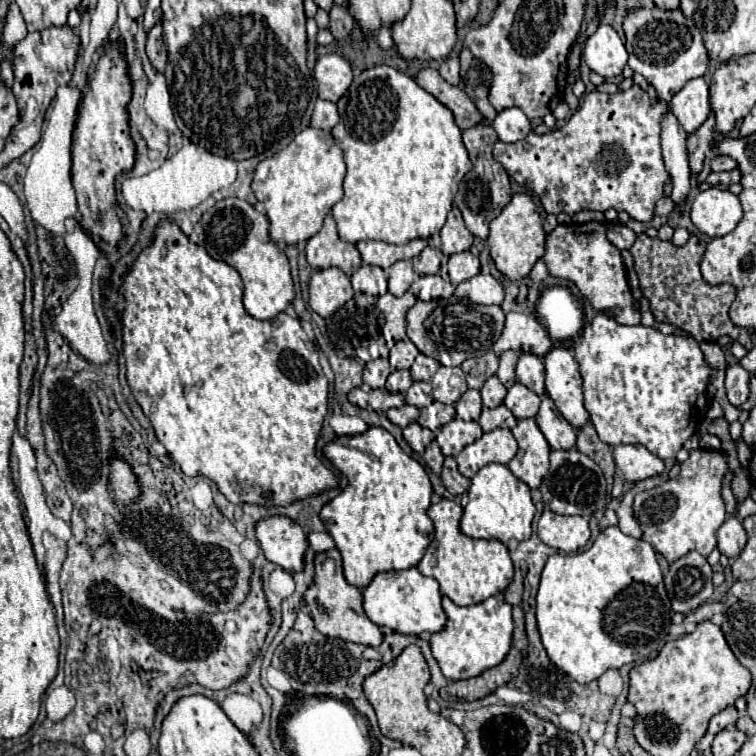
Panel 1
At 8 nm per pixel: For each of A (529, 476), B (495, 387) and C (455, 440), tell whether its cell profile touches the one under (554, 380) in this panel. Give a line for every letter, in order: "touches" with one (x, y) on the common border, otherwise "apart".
A: apart
B: apart
C: apart

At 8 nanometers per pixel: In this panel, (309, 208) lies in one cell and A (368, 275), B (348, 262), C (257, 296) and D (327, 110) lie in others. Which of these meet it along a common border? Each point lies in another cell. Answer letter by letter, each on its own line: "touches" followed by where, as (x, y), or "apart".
A: apart
B: touches (318, 230)
C: touches (268, 234)
D: touches (319, 129)

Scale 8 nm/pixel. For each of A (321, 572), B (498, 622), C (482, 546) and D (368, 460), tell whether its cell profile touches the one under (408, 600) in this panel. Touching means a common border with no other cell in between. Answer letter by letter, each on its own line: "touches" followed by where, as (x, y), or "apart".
A: touches (366, 614)
B: touches (446, 617)
C: touches (431, 577)
D: touches (387, 571)

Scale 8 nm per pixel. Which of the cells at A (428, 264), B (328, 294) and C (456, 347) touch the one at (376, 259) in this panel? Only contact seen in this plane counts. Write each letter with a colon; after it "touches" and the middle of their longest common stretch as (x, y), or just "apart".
A: touches (420, 252)
B: apart
C: apart

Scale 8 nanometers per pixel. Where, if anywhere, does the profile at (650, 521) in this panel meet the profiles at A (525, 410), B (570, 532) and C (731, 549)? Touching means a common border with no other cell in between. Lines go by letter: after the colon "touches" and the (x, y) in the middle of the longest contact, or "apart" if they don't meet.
A: apart
B: apart
C: touches (716, 531)

